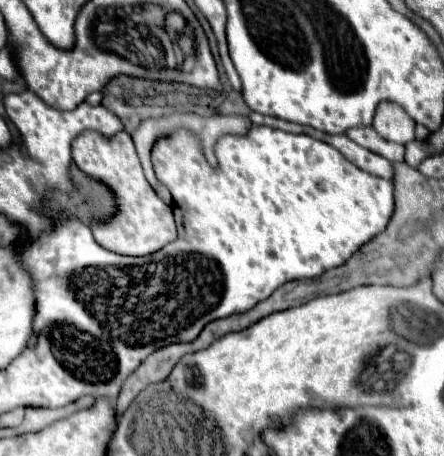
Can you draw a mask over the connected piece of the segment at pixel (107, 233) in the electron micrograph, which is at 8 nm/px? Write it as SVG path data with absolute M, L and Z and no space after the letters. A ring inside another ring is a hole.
M86 131L80 133L72 143L74 163L88 175L102 179L118 197L118 215L108 223L92 225L94 239L108 251L120 255L150 255L160 251L166 243L176 239L176 223L172 207L166 205L152 185L144 177L144 169L134 149L134 141L126 131L116 133L114 137L102 137L100 133Z

